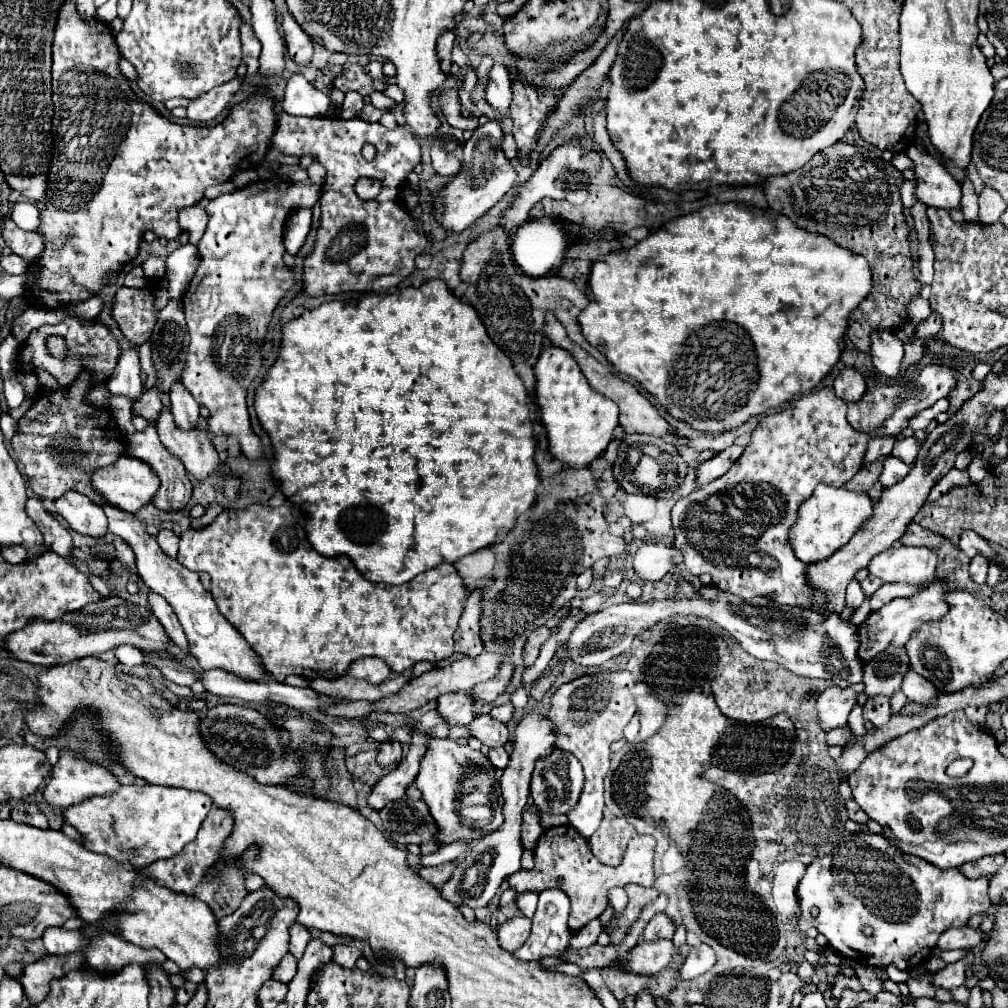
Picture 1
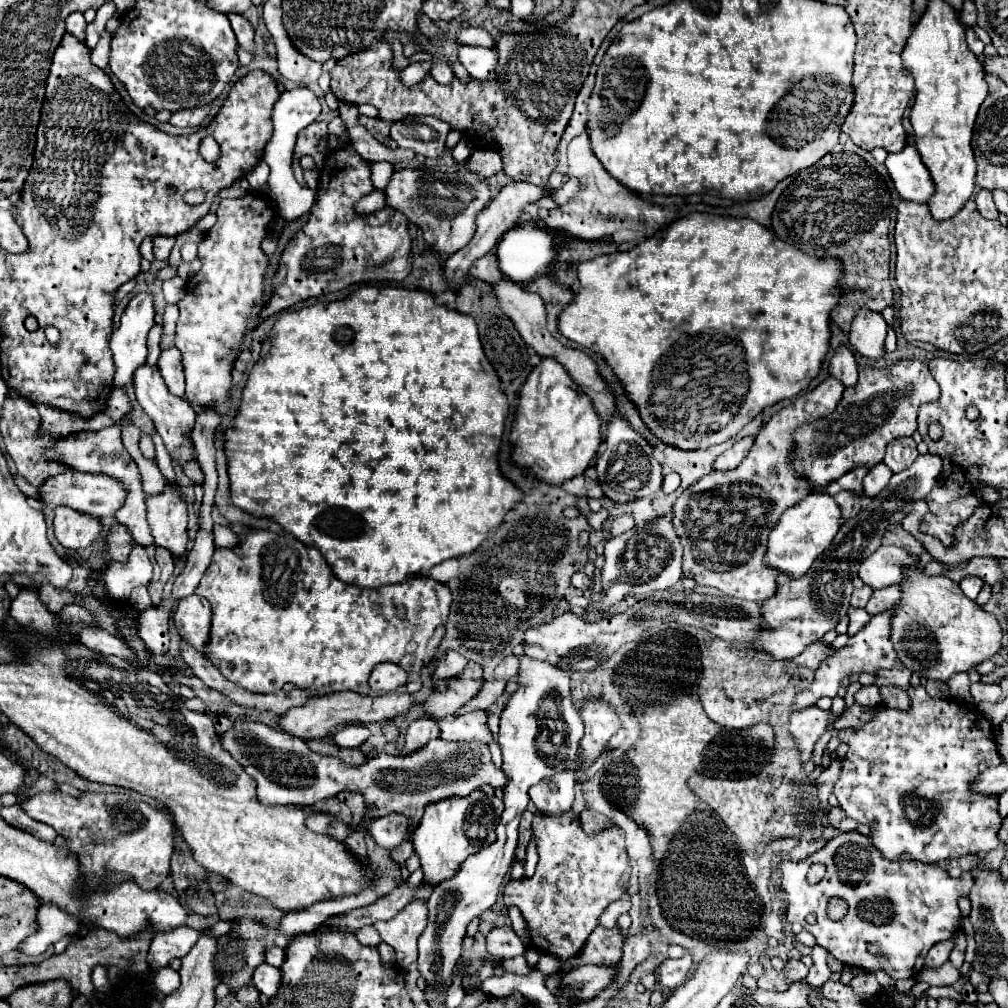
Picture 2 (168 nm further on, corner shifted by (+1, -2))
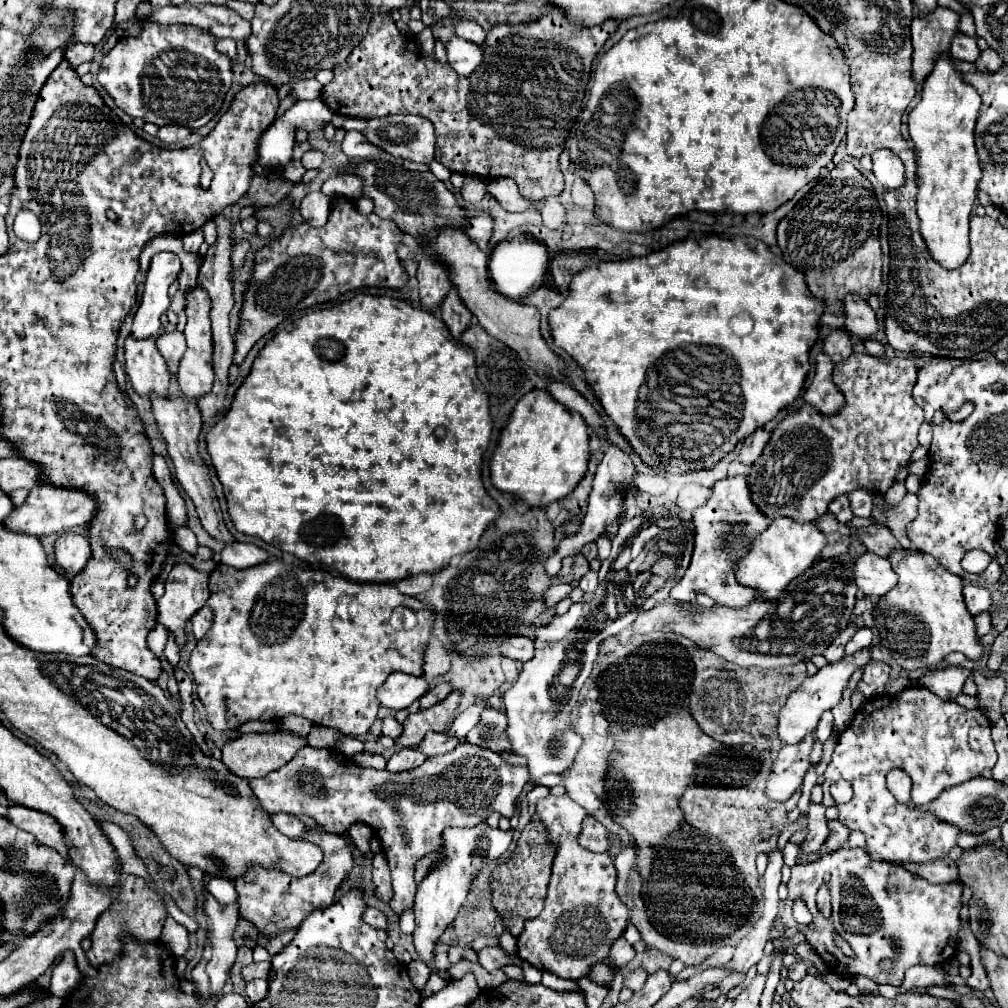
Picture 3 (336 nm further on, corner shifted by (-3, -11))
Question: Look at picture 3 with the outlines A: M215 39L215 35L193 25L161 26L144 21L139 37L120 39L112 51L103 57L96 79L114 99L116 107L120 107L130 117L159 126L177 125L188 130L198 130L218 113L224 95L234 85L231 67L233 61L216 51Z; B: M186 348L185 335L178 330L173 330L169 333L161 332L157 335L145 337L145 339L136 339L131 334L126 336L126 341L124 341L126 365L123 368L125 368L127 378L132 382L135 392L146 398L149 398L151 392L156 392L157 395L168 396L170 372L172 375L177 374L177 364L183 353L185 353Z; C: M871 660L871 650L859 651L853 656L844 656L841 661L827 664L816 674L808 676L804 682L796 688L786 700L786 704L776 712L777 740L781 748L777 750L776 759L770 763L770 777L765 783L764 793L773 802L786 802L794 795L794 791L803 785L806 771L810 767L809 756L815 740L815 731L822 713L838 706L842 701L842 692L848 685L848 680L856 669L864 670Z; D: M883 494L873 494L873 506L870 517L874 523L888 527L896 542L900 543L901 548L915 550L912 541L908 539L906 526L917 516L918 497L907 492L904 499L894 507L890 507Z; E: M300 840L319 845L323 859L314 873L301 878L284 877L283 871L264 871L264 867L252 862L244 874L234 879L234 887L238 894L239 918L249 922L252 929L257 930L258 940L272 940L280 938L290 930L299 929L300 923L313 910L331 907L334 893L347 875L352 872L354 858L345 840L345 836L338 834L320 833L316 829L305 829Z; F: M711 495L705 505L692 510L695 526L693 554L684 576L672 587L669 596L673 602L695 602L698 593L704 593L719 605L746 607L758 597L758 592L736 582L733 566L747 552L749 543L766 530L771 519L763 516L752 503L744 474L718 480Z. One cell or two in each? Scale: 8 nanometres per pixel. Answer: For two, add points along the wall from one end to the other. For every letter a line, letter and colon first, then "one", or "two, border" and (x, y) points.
A: one
B: two, border (157, 335), (156, 346), (163, 356), (169, 372)
C: two, border (813, 734), (809, 733), (802, 740), (794, 744), (781, 746)
D: one
E: one
F: one

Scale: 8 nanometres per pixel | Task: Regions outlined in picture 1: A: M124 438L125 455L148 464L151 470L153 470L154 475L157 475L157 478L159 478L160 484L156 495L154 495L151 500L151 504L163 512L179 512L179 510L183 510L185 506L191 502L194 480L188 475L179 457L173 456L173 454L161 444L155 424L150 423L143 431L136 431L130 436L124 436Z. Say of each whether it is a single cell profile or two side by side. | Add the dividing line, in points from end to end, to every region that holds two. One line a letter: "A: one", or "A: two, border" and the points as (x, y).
A: one

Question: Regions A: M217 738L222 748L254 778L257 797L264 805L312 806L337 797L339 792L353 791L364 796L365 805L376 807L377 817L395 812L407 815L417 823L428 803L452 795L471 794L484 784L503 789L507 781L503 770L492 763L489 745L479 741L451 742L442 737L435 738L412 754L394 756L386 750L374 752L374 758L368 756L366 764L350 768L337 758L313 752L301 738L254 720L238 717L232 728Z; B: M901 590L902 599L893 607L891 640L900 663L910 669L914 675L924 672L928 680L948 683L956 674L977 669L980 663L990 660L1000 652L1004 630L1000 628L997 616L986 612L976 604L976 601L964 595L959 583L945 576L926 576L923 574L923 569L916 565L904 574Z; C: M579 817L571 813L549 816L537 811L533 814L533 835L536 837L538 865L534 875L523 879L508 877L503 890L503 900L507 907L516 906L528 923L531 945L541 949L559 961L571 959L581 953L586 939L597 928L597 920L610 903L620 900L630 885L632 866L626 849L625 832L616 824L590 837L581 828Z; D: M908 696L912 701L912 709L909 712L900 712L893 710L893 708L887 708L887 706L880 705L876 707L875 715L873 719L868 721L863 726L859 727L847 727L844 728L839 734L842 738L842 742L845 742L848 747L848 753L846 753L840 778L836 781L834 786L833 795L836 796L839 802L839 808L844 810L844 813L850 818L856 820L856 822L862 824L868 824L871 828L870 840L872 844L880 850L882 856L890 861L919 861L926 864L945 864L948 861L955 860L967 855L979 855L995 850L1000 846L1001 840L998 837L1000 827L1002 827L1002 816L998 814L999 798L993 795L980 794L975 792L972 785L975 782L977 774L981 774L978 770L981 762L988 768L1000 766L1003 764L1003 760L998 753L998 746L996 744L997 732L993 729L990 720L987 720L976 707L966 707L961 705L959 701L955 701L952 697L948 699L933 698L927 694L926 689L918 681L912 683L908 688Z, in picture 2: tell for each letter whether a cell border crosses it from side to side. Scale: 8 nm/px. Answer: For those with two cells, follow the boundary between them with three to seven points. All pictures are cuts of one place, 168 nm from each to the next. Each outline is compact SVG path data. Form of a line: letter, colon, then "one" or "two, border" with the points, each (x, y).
A: one
B: one
C: one
D: one

